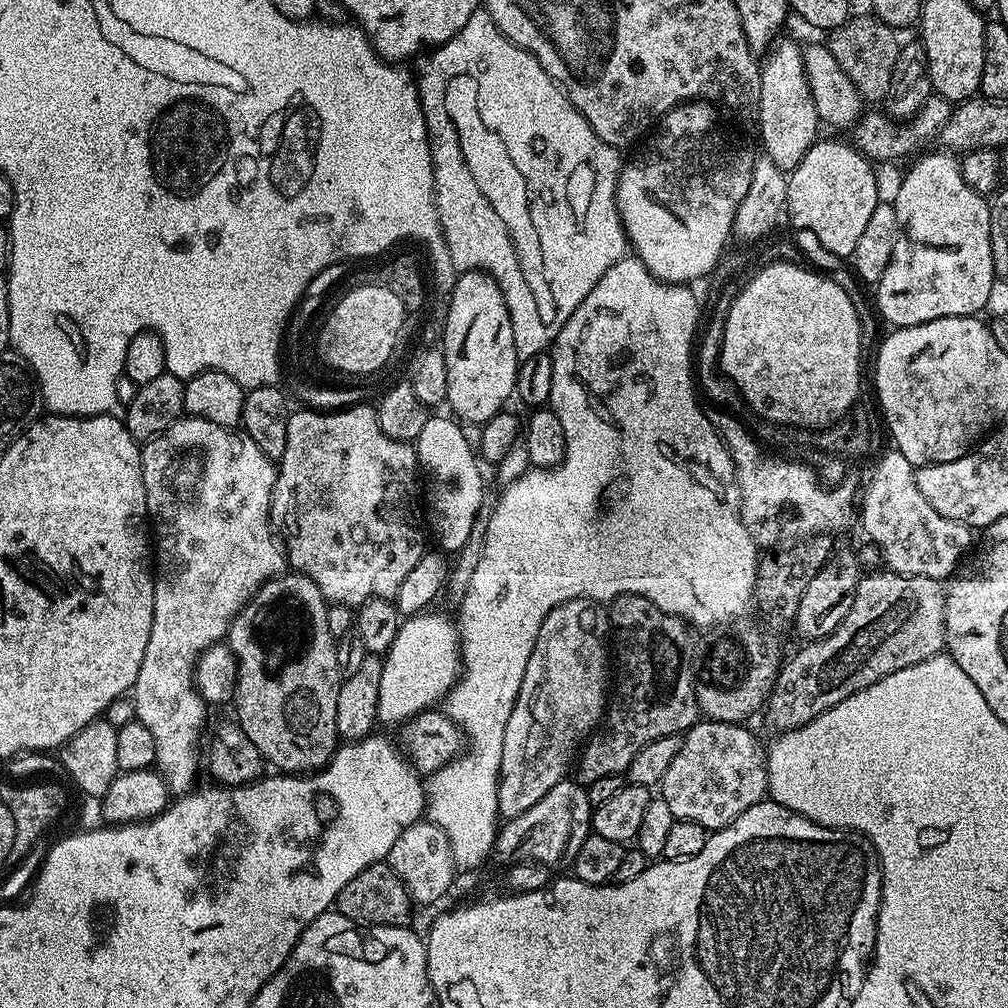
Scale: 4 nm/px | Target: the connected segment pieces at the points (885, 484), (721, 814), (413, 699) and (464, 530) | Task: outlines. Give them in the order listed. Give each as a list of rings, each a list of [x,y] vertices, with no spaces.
[[[890,448],[889,451],[884,453],[882,458],[877,462],[864,490],[864,496],[862,498],[862,526],[871,539],[869,541],[879,552],[881,561],[883,562],[884,560],[886,562],[885,567],[889,571],[902,573],[903,576],[932,577],[939,581],[947,579],[955,573],[954,568],[969,548],[973,536],[972,530],[967,524],[960,523],[956,519],[948,519],[944,515],[940,515],[932,506],[930,506],[930,502],[927,502],[926,498],[923,497],[922,492],[918,490],[914,466],[906,461],[905,456],[895,448]]]
[[[701,719],[683,733],[678,754],[658,785],[673,817],[715,830],[730,826],[750,806],[768,796],[768,762],[754,733],[743,723]]]
[[[425,610],[407,617],[401,623],[392,649],[383,657],[382,682],[378,686],[377,721],[383,724],[403,725],[420,715],[435,709],[456,685],[462,671],[460,658],[460,633],[457,625],[440,612]]]
[[[432,414],[426,426],[422,426],[422,434],[418,434],[414,442],[419,467],[423,475],[424,472],[428,475],[428,508],[432,511],[432,532],[441,544],[439,547],[450,554],[458,553],[466,545],[486,487],[473,441],[472,444],[468,441],[463,430],[451,415]]]

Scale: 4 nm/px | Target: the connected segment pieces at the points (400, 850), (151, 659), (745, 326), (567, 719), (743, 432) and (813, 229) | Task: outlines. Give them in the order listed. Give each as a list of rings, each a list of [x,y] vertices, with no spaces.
[[[427,818],[415,820],[406,830],[402,830],[402,834],[398,834],[398,842],[394,842],[386,863],[398,874],[417,905],[432,904],[435,900],[442,899],[447,894],[452,879],[457,879],[458,876],[456,864],[452,861],[450,838],[446,838],[440,827]]]
[[[179,418],[160,435],[156,435],[143,445],[140,454],[140,465],[144,475],[144,489],[146,490],[146,502],[148,503],[148,515],[151,527],[160,535],[160,541],[154,544],[154,622],[150,626],[150,642],[146,642],[146,654],[142,658],[142,666],[138,670],[138,678],[130,689],[132,701],[136,704],[136,719],[154,734],[154,746],[156,747],[156,763],[161,776],[168,783],[169,793],[187,794],[193,791],[197,783],[196,771],[202,768],[202,736],[200,731],[204,728],[204,723],[208,720],[209,705],[205,704],[196,690],[194,679],[194,669],[196,659],[207,650],[211,644],[221,643],[227,637],[228,626],[232,619],[240,612],[240,609],[247,604],[251,596],[262,587],[266,581],[273,576],[279,576],[286,568],[286,553],[283,543],[278,539],[274,531],[272,522],[272,491],[276,485],[277,465],[258,446],[249,436],[244,435],[243,431],[223,428],[214,422],[206,422],[195,418]]]
[[[773,262],[765,264],[752,273],[747,284],[728,306],[728,317],[724,320],[724,341],[720,347],[720,366],[724,373],[736,384],[737,390],[744,395],[744,403],[761,420],[771,420],[774,424],[790,428],[815,430],[826,428],[853,411],[852,403],[860,392],[860,316],[848,297],[848,292],[840,284],[811,272],[808,268],[799,268],[796,262]]]
[[[571,600],[546,614],[542,630],[538,630],[534,650],[530,650],[530,662],[526,662],[526,674],[522,678],[514,710],[510,710],[510,722],[506,722],[506,738],[502,738],[498,810],[504,820],[513,820],[518,818],[518,814],[530,810],[538,798],[569,775],[578,749],[601,723],[606,711],[606,697],[610,692],[609,668],[610,625],[603,603]]]
[[[709,411],[708,421],[716,427],[728,447],[736,467],[740,516],[761,549],[772,550],[785,542],[813,534],[837,534],[847,526],[852,516],[850,489],[845,486],[822,486],[816,473],[803,462],[776,454],[764,456],[765,449],[760,441],[745,425],[743,428],[740,425],[743,423],[731,412]]]
[[[817,139],[788,176],[787,215],[792,215],[793,222],[805,228],[830,255],[850,258],[870,214],[874,214],[882,200],[872,168],[875,168],[873,161],[851,143]]]

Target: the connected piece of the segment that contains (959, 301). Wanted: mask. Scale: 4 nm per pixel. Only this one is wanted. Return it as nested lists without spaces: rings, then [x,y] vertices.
[[[925,151],[921,160],[913,162],[912,169],[905,174],[894,197],[900,223],[898,242],[894,246],[890,266],[886,266],[882,278],[874,286],[876,308],[881,318],[892,324],[888,326],[893,329],[918,326],[947,316],[976,316],[983,313],[986,298],[990,298],[990,286],[998,278],[990,242],[989,201],[966,186],[960,160],[951,151],[939,151]]]

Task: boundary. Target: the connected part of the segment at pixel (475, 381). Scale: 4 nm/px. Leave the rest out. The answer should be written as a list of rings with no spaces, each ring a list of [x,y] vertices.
[[[477,270],[475,272],[460,272],[459,275],[457,275],[453,297],[450,301],[449,316],[446,318],[442,351],[444,353],[444,361],[446,362],[446,382],[448,383],[448,398],[446,404],[447,407],[452,407],[452,409],[450,409],[451,415],[455,417],[457,421],[463,422],[465,425],[476,424],[475,426],[483,426],[486,421],[490,418],[494,418],[501,412],[505,405],[507,405],[504,403],[506,403],[508,399],[510,401],[513,399],[516,391],[516,369],[518,367],[518,357],[516,354],[516,347],[514,346],[514,330],[510,322],[506,298],[502,294],[502,290],[497,286],[496,279],[489,273]]]

